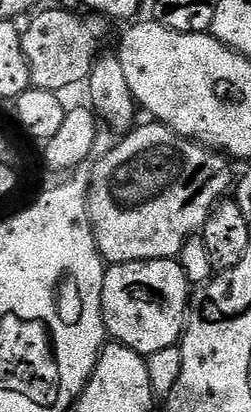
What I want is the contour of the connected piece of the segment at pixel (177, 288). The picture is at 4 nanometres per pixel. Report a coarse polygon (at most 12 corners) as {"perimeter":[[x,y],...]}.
{"perimeter":[[177,259],[112,264],[111,341],[143,358],[182,339],[192,285]]}

